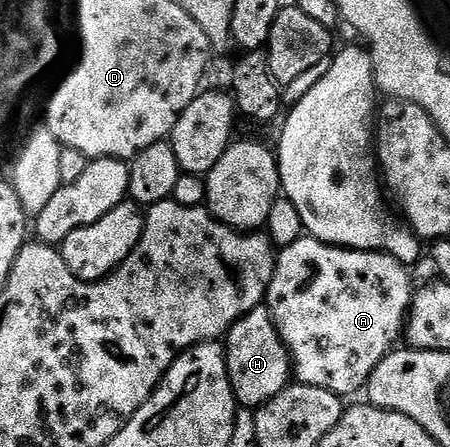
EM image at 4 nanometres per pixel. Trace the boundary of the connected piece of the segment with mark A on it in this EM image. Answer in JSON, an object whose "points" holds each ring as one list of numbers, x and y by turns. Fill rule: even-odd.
{"points":[[308,235,299,238,295,243,284,246,276,254,273,266,273,278,269,290,265,293,264,304,269,310,271,319,283,339,289,352,289,360,293,362,293,377,302,385,323,387,323,391,331,391,335,396,345,399,348,393,357,393,369,384,369,376,379,367,379,363,402,340,405,323,409,316,409,306,413,303,415,284,409,278,410,270,386,253,372,253,370,249,343,249,340,245,328,245]]}

